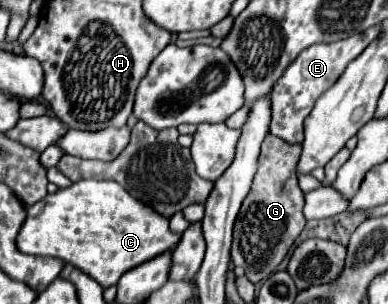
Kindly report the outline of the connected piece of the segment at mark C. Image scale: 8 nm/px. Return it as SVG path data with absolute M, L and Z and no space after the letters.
M80 180L66 190L58 190L56 194L48 194L36 206L28 206L28 218L18 234L18 250L24 254L34 256L54 256L68 264L74 264L84 274L94 278L102 288L116 286L120 276L164 252L172 252L178 242L180 234L172 232L168 226L166 216L158 214L150 206L132 198L118 182L112 180Z

